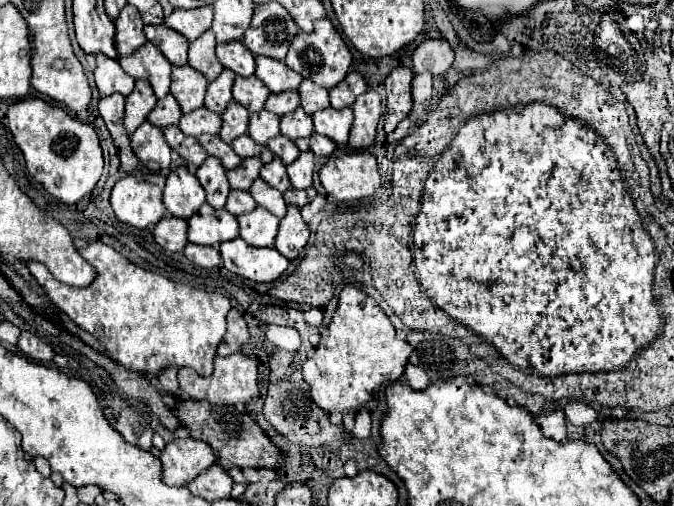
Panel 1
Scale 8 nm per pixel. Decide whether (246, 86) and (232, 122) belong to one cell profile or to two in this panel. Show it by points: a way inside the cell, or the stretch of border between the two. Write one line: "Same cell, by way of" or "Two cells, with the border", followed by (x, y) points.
Two cells, with the border (233, 100), (241, 103), (241, 105), (243, 105), (243, 107), (245, 107), (247, 111), (250, 111), (250, 113)

